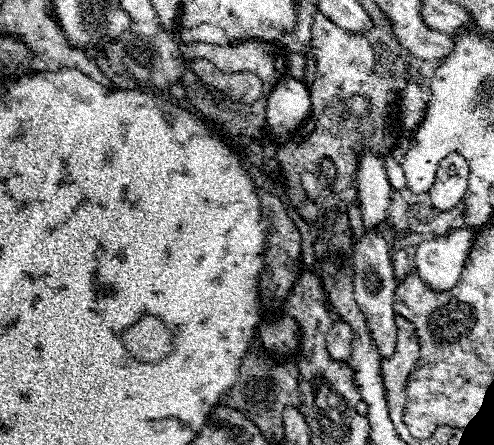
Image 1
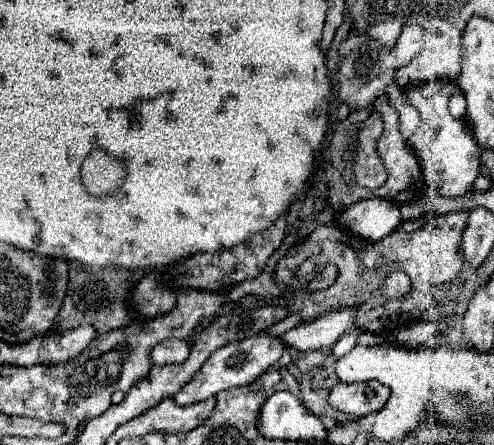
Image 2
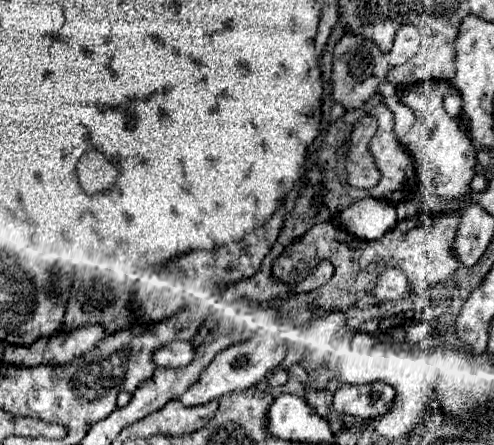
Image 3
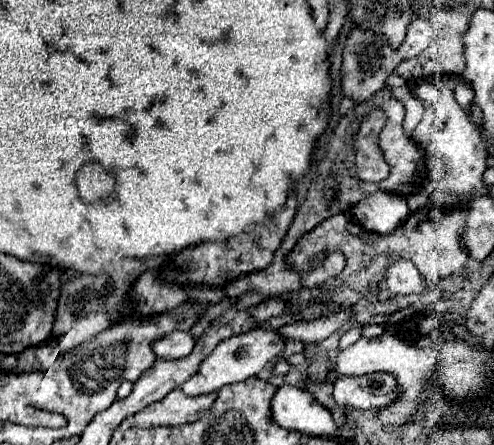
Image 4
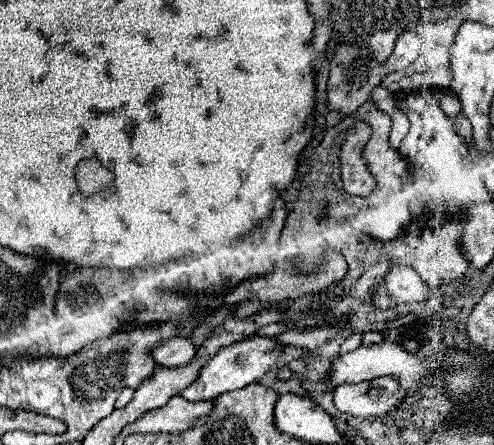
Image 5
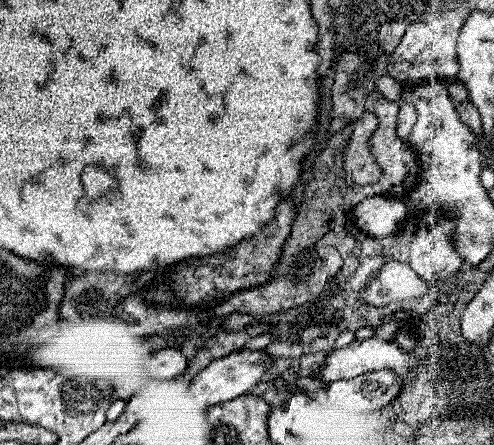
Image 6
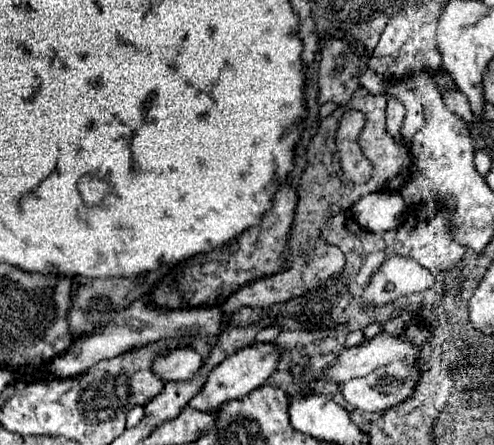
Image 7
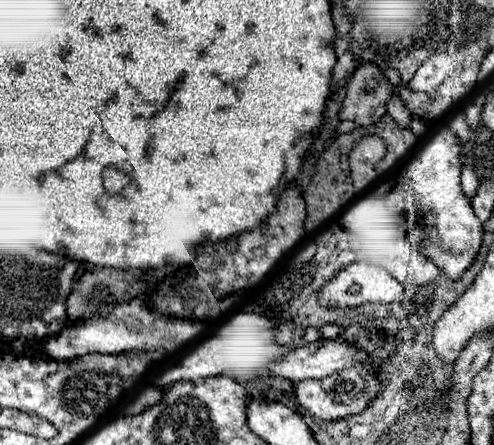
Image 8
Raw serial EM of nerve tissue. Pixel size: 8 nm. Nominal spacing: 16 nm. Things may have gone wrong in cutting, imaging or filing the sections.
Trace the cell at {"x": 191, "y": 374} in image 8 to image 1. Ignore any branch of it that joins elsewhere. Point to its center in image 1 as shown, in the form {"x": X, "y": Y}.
{"x": 374, "y": 280}

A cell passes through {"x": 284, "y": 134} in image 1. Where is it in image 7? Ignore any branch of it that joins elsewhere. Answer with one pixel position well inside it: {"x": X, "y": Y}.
{"x": 378, "y": 212}

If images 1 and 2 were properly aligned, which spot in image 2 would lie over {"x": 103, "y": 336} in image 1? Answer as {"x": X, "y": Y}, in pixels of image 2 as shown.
{"x": 89, "y": 130}

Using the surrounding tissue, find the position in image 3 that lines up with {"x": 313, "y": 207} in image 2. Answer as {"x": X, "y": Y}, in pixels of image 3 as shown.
{"x": 308, "y": 206}

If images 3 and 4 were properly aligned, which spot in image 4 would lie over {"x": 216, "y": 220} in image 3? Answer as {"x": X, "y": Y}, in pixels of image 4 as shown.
{"x": 227, "y": 212}

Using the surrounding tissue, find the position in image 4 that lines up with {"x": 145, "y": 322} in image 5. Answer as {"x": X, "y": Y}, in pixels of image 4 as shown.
{"x": 144, "y": 316}

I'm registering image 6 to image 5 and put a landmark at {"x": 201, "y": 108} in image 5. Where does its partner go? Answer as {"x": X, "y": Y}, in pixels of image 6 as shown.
{"x": 207, "y": 113}

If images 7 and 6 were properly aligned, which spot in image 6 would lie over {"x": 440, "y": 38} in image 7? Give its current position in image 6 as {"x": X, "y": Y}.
{"x": 458, "y": 50}

